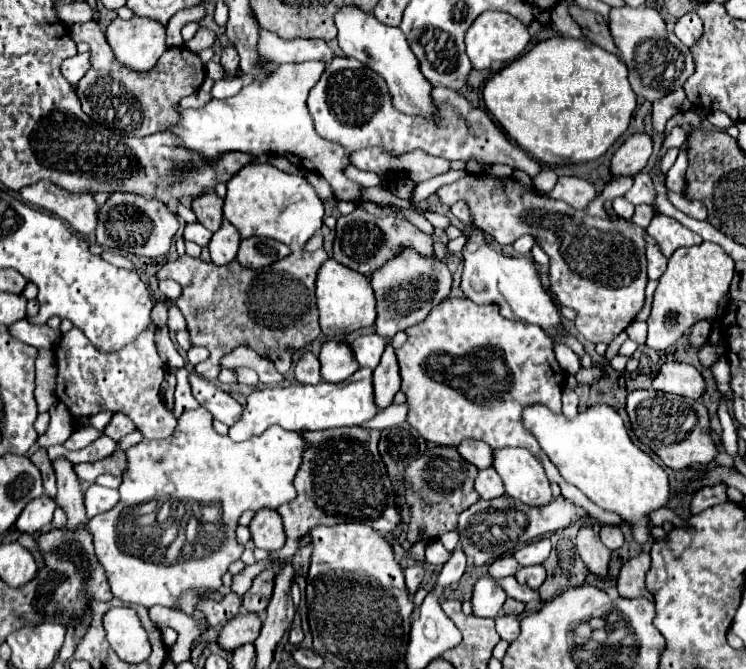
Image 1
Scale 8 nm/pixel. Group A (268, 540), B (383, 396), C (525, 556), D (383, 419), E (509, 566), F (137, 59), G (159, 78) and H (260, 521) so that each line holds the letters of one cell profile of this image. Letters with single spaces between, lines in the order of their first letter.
A H
B
C
D
E
F
G

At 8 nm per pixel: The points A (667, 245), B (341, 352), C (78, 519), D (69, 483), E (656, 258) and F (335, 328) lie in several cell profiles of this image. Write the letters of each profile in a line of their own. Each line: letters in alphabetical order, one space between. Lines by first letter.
A
B
C D
E
F

